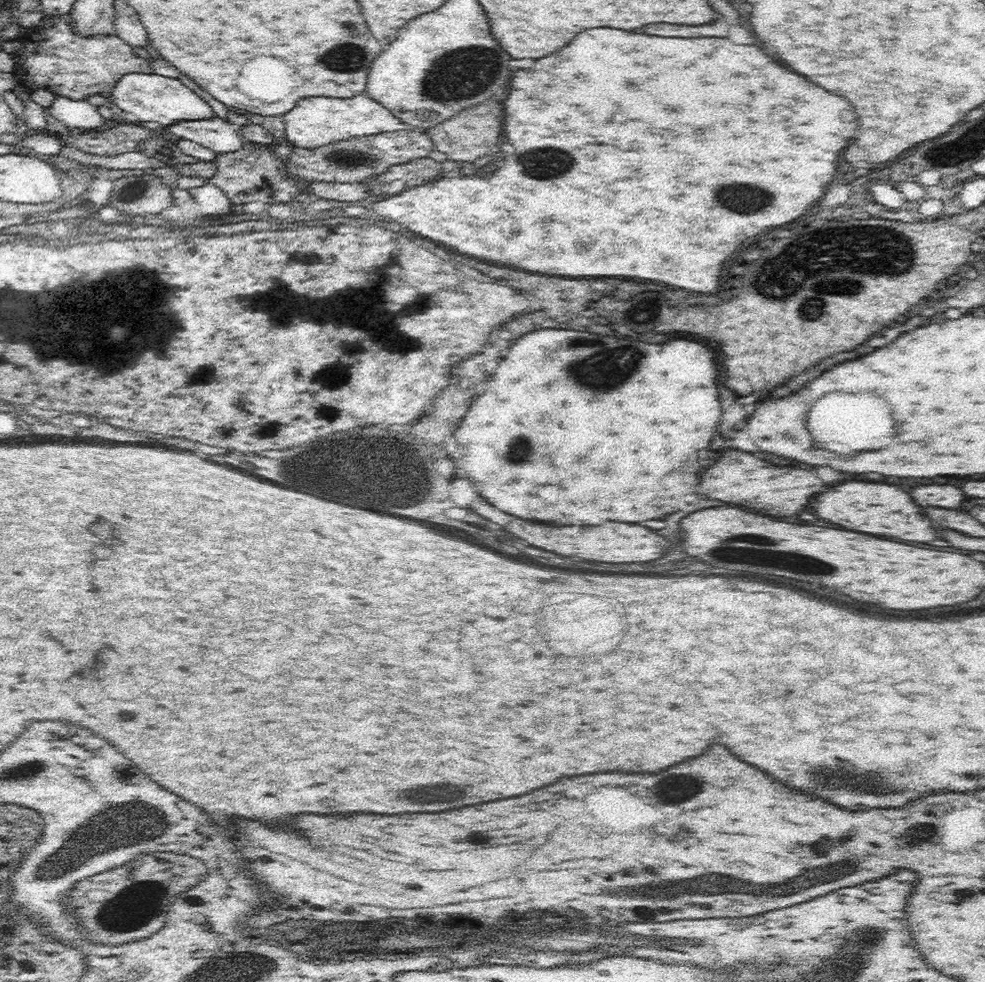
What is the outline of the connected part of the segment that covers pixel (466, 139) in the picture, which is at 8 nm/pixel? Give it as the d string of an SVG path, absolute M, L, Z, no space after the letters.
M492 98L476 104L472 108L464 108L442 124L424 130L430 135L435 150L446 154L446 158L460 162L474 162L477 158L490 154L496 147L498 136L502 132L502 106Z

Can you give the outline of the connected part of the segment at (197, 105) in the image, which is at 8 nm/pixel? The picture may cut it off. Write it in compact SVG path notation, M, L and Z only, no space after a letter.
M130 73L120 77L111 90L111 101L137 122L157 122L164 130L179 121L207 119L215 114L198 94L186 88L176 78L164 77L155 73Z

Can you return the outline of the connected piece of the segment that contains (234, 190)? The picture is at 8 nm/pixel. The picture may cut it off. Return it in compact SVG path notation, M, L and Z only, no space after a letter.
M248 142L236 152L218 154L215 162L217 171L208 182L224 192L231 204L246 204L252 201L290 204L301 191L302 184L292 176L282 177L278 173L281 161L268 150L267 145Z

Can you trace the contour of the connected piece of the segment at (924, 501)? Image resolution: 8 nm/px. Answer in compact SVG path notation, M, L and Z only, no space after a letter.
M928 484L928 486L918 486L912 492L912 498L920 506L940 506L940 508L956 508L962 504L964 494L960 488L950 486L950 484Z

